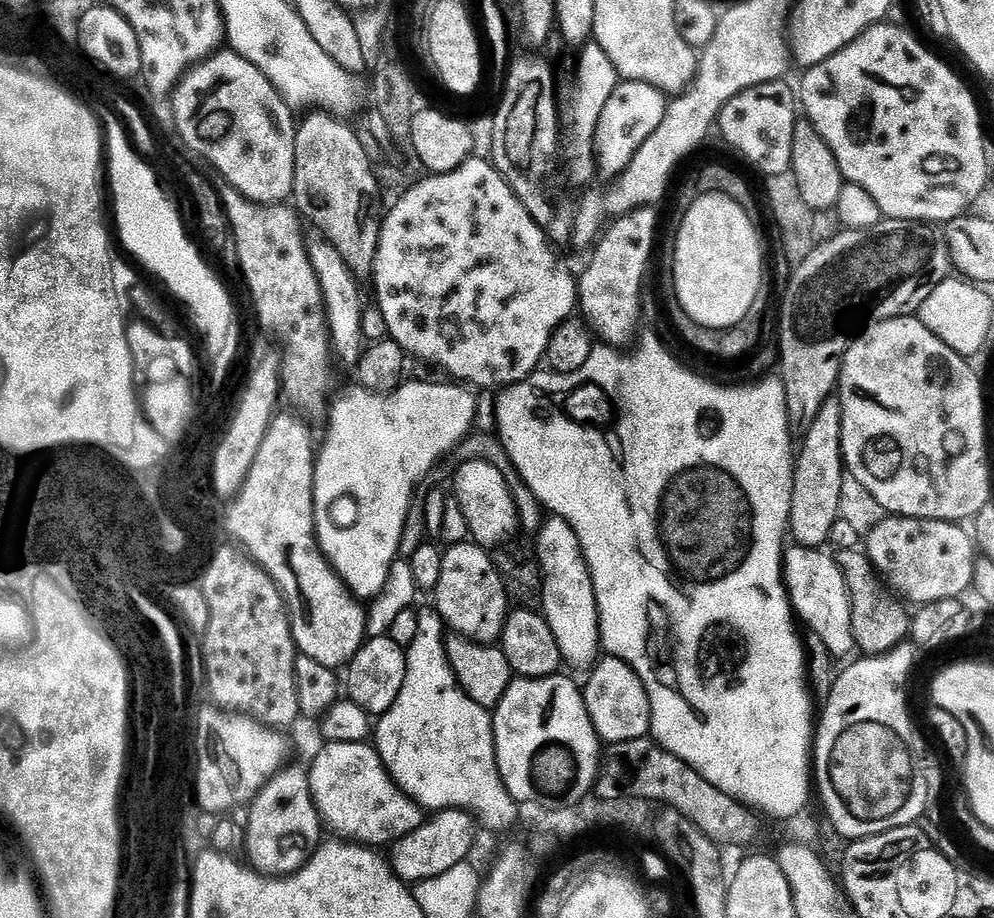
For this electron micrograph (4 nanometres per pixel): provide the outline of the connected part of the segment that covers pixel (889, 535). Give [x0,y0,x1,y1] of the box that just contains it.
[866,514,978,606]

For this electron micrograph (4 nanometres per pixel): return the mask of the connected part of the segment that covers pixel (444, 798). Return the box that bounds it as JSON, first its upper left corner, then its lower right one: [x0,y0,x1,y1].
[374,607,520,829]

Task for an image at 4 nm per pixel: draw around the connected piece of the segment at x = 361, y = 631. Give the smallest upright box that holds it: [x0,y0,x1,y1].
[297,564,368,669]

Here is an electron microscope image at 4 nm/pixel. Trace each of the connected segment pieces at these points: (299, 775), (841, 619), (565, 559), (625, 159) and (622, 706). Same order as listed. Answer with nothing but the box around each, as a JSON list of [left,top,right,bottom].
[[246,767,322,876],[782,547,856,658],[535,517,600,663],[596,80,669,178],[582,656,652,745]]

